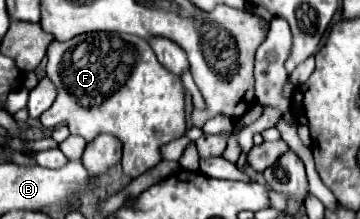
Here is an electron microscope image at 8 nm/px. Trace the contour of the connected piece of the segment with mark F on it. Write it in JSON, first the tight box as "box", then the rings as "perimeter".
{"box":[40,32,186,178],"perimeter":[[[90,32],[74,36],[68,42],[50,42],[46,56],[46,74],[56,84],[58,96],[54,104],[40,116],[40,122],[48,128],[66,124],[70,128],[70,134],[82,136],[86,138],[86,142],[100,134],[118,136],[118,140],[122,140],[122,168],[126,176],[136,178],[138,174],[144,174],[144,170],[154,168],[162,160],[160,146],[184,134],[186,110],[182,80],[166,72],[166,68],[158,64],[158,58],[154,56],[150,44],[140,36],[130,36],[124,32]]]}

